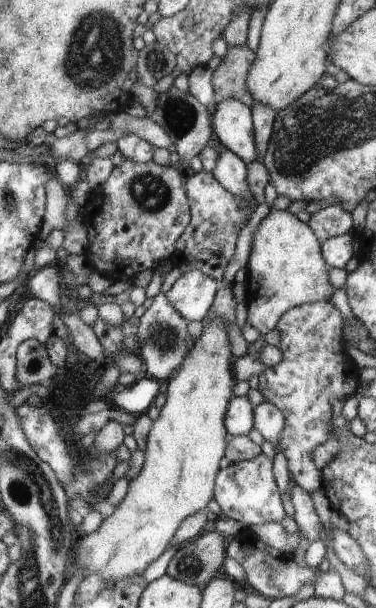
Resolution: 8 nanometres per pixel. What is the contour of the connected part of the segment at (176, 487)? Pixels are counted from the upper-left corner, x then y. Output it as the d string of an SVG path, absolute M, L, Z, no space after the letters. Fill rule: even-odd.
M219 317L204 319L203 326L204 333L194 340L192 350L187 353L174 377L170 378L165 392L166 403L160 409L159 417L152 421L152 428L148 432L142 469L129 480L128 493L114 508L114 512L103 519L98 529L79 539L72 551L69 578L74 576L83 580L96 573L102 577L102 585L108 587L116 585L120 579L144 575L146 569L170 547L185 519L206 509L208 502L213 499L220 459L225 456L228 443L224 418L228 402L233 398L232 385L237 379L233 372L234 355L228 335L229 321Z

